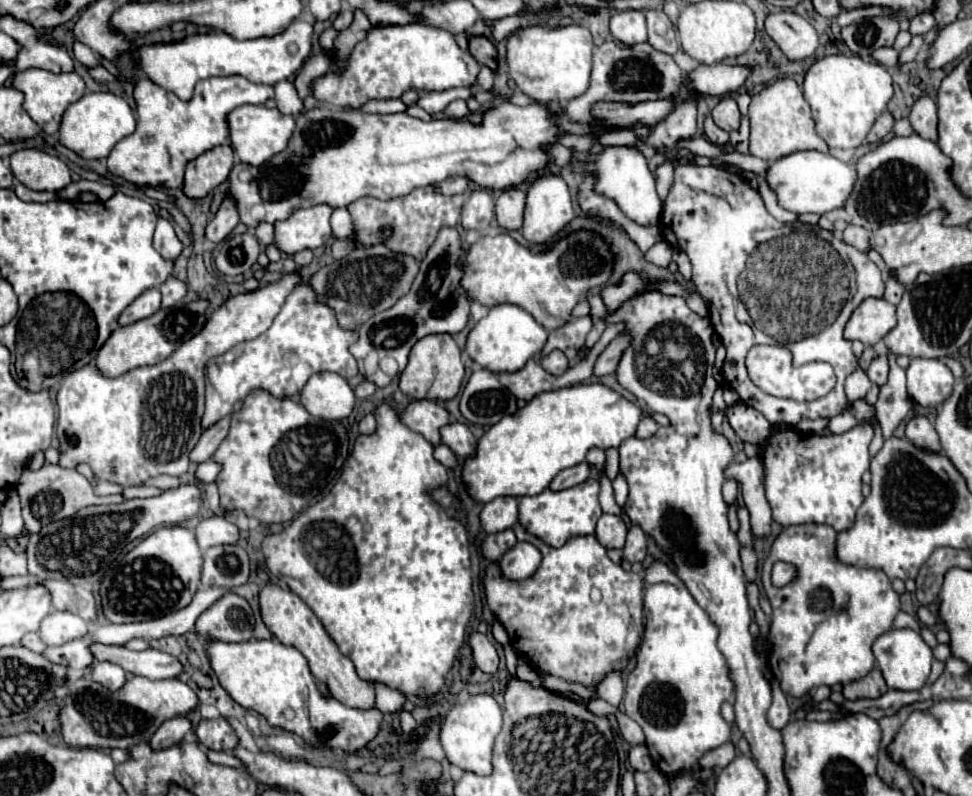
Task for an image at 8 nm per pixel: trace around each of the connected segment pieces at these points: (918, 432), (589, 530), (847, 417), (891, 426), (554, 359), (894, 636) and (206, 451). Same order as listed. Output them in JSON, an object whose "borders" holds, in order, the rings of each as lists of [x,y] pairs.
{"borders":[[[[913,416],[909,420],[907,428],[905,428],[905,434],[907,434],[907,440],[915,448],[921,448],[921,450],[927,450],[927,452],[933,452],[933,454],[941,452],[937,432],[935,432],[933,424],[925,416]]],[[[593,478],[569,490],[561,490],[561,492],[543,490],[537,496],[523,496],[519,500],[519,522],[525,526],[525,530],[541,538],[545,544],[553,548],[561,548],[573,536],[593,534],[593,526],[601,516],[597,496],[599,496],[599,482]]],[[[845,410],[845,412],[841,412],[839,416],[835,416],[835,418],[829,420],[827,430],[829,430],[831,434],[843,434],[843,432],[855,428],[855,426],[861,426],[861,424],[869,424],[869,422],[867,422],[867,420],[857,420],[849,410]]],[[[889,350],[887,360],[889,360],[889,380],[879,392],[879,400],[875,404],[877,420],[881,424],[883,440],[891,438],[895,428],[899,426],[901,420],[905,420],[911,414],[913,408],[913,398],[907,392],[905,386],[905,370],[897,366],[895,354]]],[[[553,350],[553,352],[547,354],[547,356],[539,356],[539,362],[541,362],[541,366],[545,366],[545,370],[549,370],[549,374],[553,374],[553,376],[563,374],[563,372],[569,368],[565,354],[561,354],[559,350]]],[[[893,628],[885,634],[881,634],[875,642],[873,642],[873,656],[877,660],[877,666],[887,682],[887,686],[891,690],[919,690],[921,686],[925,686],[927,676],[931,672],[931,662],[933,662],[933,652],[931,648],[923,642],[923,638],[919,636],[919,632],[909,630],[909,628]]],[[[225,416],[225,418],[221,418],[215,426],[207,428],[207,430],[201,434],[197,446],[195,446],[195,448],[191,450],[191,454],[189,454],[189,460],[191,460],[193,464],[203,464],[203,462],[207,462],[207,460],[213,456],[213,452],[217,450],[217,446],[219,446],[219,444],[223,442],[223,438],[227,436],[229,420],[231,420],[231,416]]]]}

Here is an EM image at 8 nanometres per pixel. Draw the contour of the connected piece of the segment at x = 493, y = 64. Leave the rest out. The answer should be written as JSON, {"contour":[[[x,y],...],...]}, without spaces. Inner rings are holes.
{"contour":[[[471,36],[473,42],[469,42],[469,52],[477,58],[479,64],[491,68],[493,72],[497,70],[497,50],[495,46],[487,40],[487,38],[479,38],[479,36]]]}

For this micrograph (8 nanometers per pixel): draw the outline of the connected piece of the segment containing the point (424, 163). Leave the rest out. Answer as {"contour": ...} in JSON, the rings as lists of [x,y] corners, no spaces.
{"contour":[[[501,102],[495,108],[483,112],[481,124],[451,118],[433,118],[429,122],[423,122],[407,114],[365,114],[361,110],[303,110],[295,118],[295,136],[291,138],[287,150],[273,156],[259,168],[249,168],[249,180],[241,180],[239,168],[233,168],[229,174],[227,194],[235,200],[239,220],[247,228],[257,228],[261,222],[273,224],[277,220],[289,218],[299,208],[309,208],[315,204],[345,208],[365,196],[373,196],[377,200],[393,200],[409,194],[419,186],[443,182],[449,176],[465,176],[467,180],[487,190],[507,190],[523,184],[529,174],[539,172],[551,164],[547,146],[557,144],[559,136],[563,134],[551,112],[563,116],[563,108],[551,110],[547,104],[539,102],[529,106]]]}

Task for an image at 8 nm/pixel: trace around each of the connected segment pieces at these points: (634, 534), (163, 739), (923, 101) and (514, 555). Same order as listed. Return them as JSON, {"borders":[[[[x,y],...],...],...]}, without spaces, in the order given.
{"borders":[[[[631,526],[627,534],[627,544],[623,548],[623,556],[633,564],[633,562],[643,562],[645,554],[647,554],[647,538],[639,526]]],[[[175,716],[165,720],[159,730],[151,736],[149,744],[153,746],[153,750],[165,748],[165,746],[173,746],[177,742],[181,742],[185,738],[185,734],[191,730],[191,720],[187,716]]],[[[929,96],[919,98],[911,108],[909,120],[911,120],[913,130],[919,136],[923,136],[931,142],[937,142],[937,124],[939,124],[939,120],[937,120],[937,104],[935,104],[933,98],[929,98]]],[[[517,542],[515,548],[509,548],[499,560],[501,576],[515,582],[531,578],[537,572],[539,564],[541,564],[541,552],[529,542]]]]}

